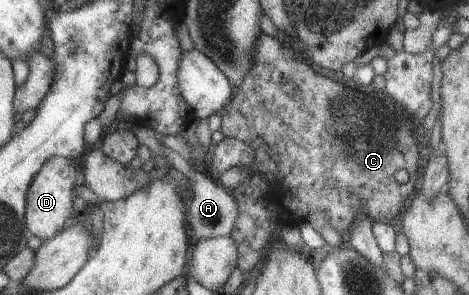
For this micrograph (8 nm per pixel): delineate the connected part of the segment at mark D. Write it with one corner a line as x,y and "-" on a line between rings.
50,156
29,183
25,198
25,226
31,235
41,242
50,240
65,226
72,214
72,205
75,199
71,190
74,188
77,168
70,159
58,156

